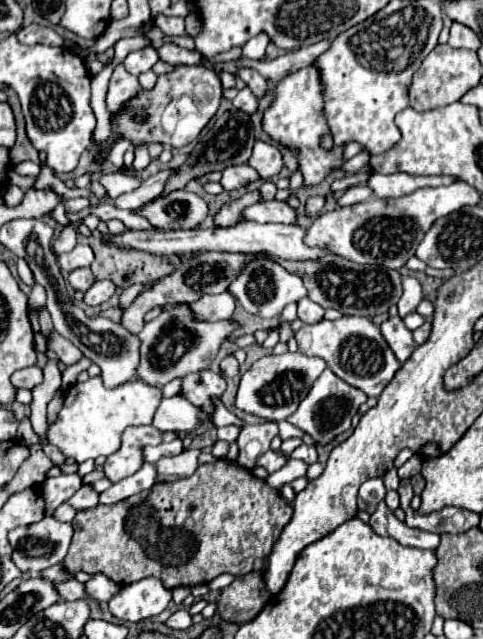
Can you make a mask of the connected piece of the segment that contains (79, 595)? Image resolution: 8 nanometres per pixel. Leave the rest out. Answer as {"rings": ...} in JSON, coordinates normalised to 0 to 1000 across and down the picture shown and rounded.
{"rings":[[[141,906],[141,909],[124,909],[124,912],[112,912],[112,922],[120,925],[124,937],[133,941],[157,941],[157,937],[178,937],[178,928],[174,928],[174,915],[153,909],[153,906]]]}

